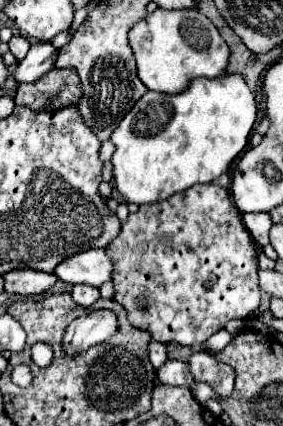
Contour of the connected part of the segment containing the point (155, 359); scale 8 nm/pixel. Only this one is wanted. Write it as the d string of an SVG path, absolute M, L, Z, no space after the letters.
M152 340L150 346L148 346L148 354L150 354L150 362L156 370L166 362L166 346L162 342Z

